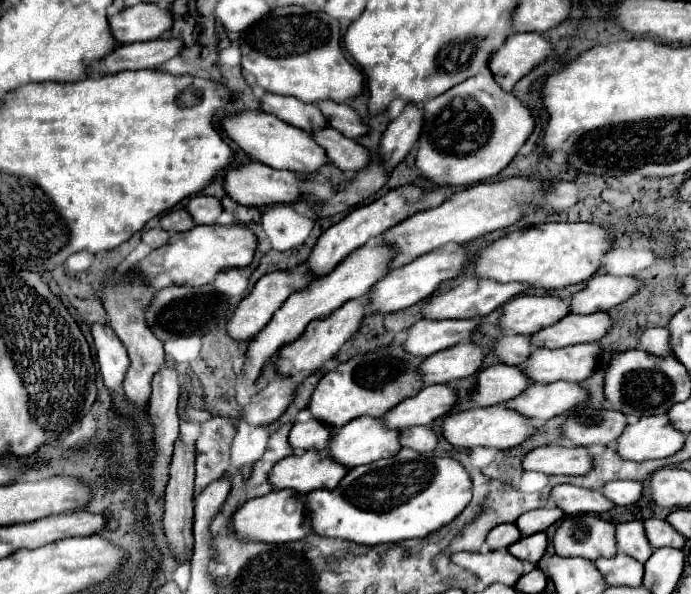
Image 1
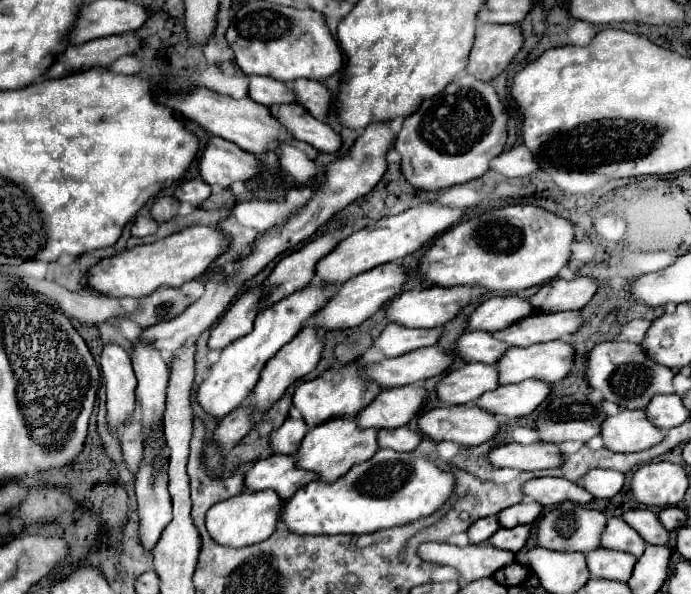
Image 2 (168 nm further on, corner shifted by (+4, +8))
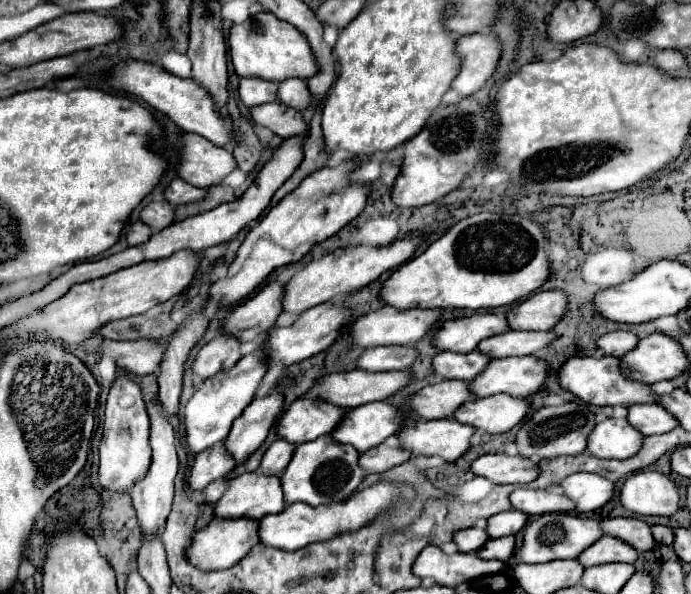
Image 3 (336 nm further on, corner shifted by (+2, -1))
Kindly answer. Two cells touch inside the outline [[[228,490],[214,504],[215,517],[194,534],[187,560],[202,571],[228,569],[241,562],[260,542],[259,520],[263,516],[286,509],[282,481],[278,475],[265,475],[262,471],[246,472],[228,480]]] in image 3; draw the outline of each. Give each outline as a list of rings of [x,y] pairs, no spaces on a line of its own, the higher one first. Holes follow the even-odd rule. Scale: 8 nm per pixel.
[[[255,470],[232,478],[227,483],[228,490],[214,504],[216,517],[260,520],[263,516],[280,513],[287,507],[278,475],[265,475]]]
[[[212,518],[204,528],[200,528],[194,534],[190,549],[187,552],[187,560],[202,571],[215,571],[228,569],[241,562],[252,548],[260,542],[259,519],[237,518]]]

